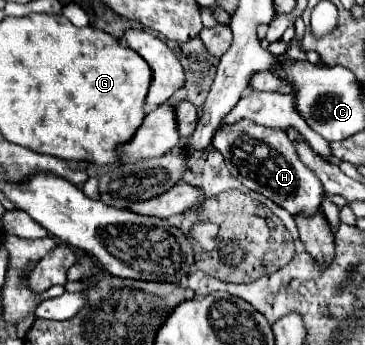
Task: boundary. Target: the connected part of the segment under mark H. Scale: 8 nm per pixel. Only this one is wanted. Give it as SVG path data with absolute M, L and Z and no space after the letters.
M238 121L234 125L222 125L216 131L212 145L224 155L226 167L244 187L262 193L292 215L312 215L320 209L324 189L312 171L302 165L282 129L268 129L252 121Z

